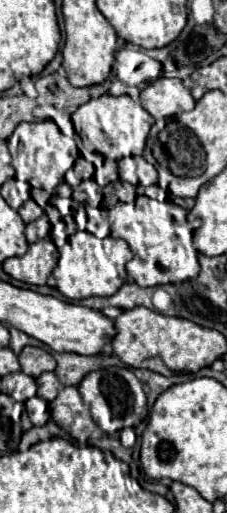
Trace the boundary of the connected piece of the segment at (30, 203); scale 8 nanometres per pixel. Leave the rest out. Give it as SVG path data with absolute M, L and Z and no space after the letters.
M27 200L27 202L19 208L19 216L23 218L23 222L25 222L25 224L29 224L29 222L37 220L41 214L43 214L43 210L37 206L37 202L35 202L35 200Z

